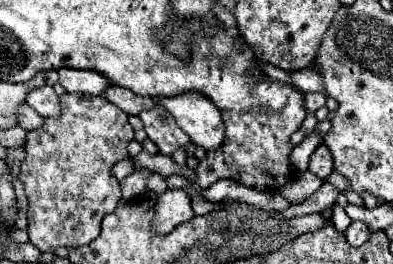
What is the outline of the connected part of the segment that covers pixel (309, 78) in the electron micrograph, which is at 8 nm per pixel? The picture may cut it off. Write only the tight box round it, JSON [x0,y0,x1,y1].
[289,67,323,93]

